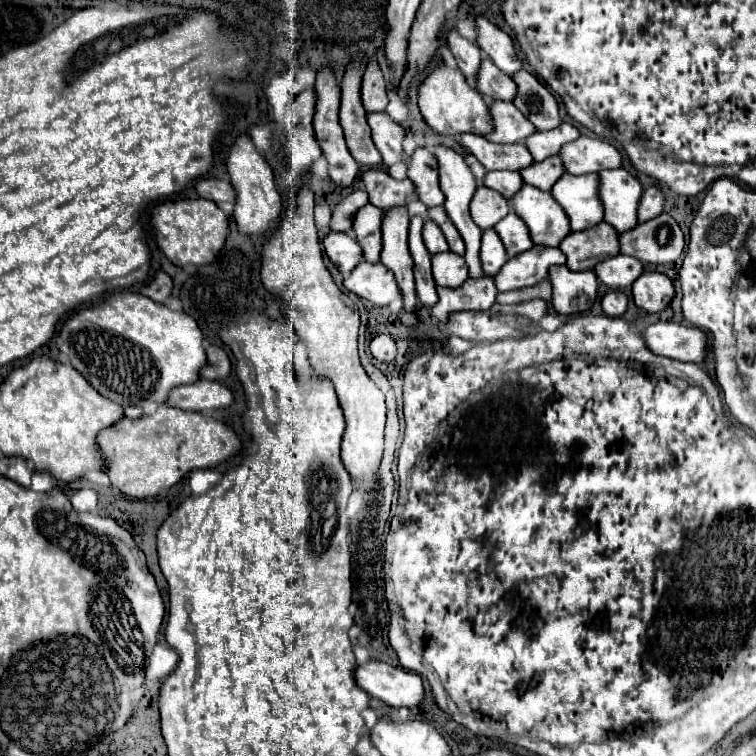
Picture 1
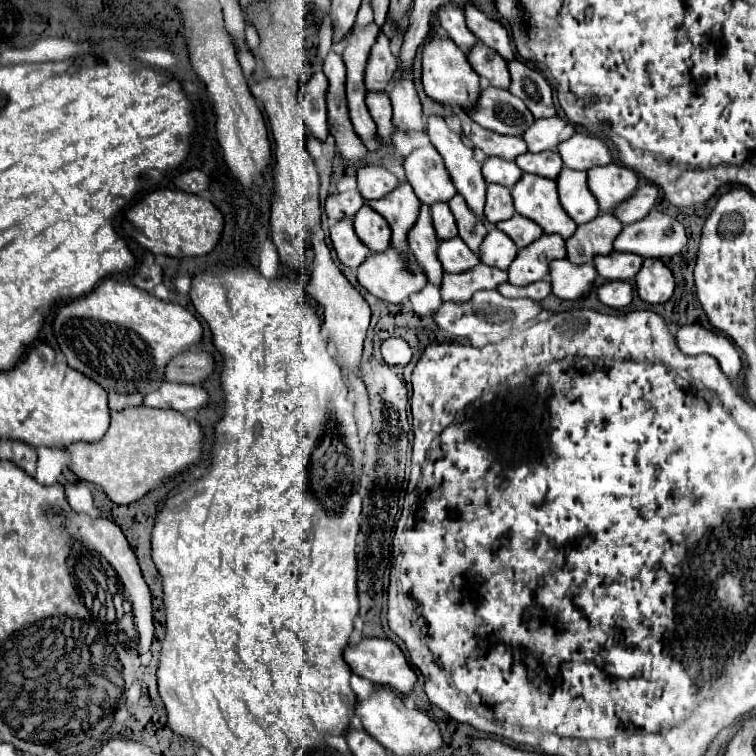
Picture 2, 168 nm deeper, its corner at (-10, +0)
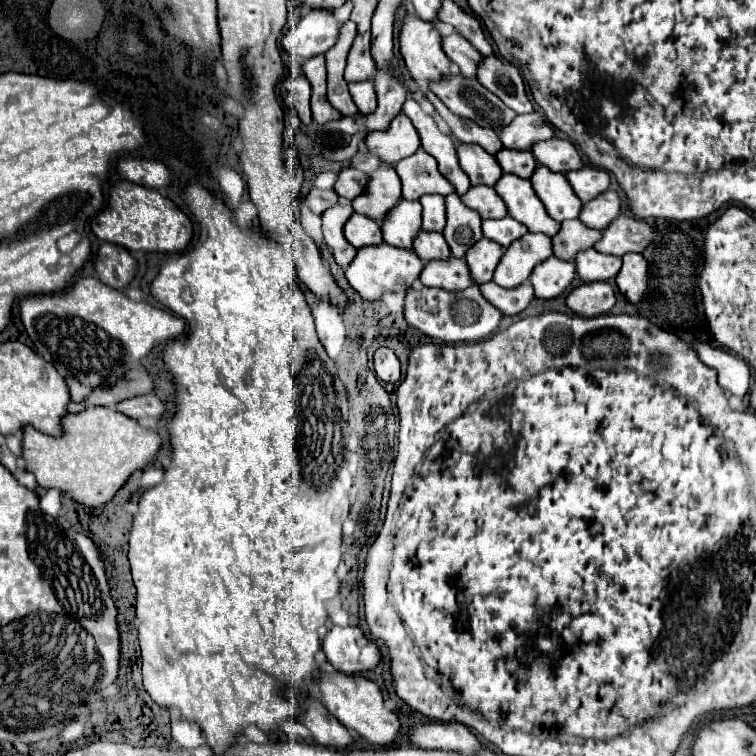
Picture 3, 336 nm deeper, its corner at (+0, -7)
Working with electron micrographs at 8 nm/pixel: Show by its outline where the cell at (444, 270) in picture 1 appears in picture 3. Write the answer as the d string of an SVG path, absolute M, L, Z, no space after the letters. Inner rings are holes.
M420 230L412 242L412 248L422 260L436 260L436 258L448 258L450 256L448 244L440 232Z

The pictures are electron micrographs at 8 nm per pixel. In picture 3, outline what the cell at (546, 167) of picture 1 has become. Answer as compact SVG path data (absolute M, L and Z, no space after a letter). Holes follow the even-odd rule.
M500 148L496 152L496 160L502 166L504 172L516 174L520 178L530 178L532 168L536 168L536 160L532 152L526 150L512 150L512 148Z

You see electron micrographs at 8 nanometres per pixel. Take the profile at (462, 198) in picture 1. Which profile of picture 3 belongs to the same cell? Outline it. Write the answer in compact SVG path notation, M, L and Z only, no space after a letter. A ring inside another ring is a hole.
M406 98L402 112L410 118L414 128L418 130L420 140L422 140L422 148L436 158L438 170L456 186L456 194L464 194L470 188L470 182L468 182L466 172L458 164L452 136L442 134L440 128L436 126L436 122L432 120L432 116L428 116L420 108L420 104L412 98Z

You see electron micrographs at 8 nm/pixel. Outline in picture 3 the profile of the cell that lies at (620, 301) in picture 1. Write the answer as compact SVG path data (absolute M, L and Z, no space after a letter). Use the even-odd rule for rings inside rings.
M608 282L580 284L566 296L566 306L578 316L608 314L614 302L616 302L616 296Z

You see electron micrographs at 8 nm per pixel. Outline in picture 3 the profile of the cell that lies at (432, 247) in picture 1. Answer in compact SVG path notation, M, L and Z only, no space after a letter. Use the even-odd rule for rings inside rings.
M424 194L420 198L422 204L422 230L428 232L442 232L446 224L446 208L444 208L444 196L438 194Z

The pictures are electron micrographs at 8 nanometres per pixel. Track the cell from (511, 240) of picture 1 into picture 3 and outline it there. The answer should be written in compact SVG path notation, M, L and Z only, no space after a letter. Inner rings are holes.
M504 216L504 220L482 220L482 232L486 238L498 242L500 246L512 244L512 240L518 240L528 232L524 224L514 220L512 216Z

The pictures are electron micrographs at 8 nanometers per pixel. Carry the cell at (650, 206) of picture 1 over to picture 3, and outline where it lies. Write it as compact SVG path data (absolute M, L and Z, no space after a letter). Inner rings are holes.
M606 190L604 194L596 196L590 202L582 204L580 210L580 220L588 226L588 228L596 228L596 230L604 230L608 228L608 224L620 214L620 198L614 190Z

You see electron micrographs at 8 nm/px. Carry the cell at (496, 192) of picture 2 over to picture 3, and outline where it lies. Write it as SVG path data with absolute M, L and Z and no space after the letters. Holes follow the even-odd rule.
M470 186L470 190L460 196L460 200L468 208L476 210L482 218L504 218L508 214L504 200L490 186Z

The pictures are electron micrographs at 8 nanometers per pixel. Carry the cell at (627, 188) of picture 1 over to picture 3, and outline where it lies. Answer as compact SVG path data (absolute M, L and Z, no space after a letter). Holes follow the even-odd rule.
M584 166L580 170L570 170L564 176L582 202L596 198L610 186L608 172L604 172L600 168L592 168L592 166Z

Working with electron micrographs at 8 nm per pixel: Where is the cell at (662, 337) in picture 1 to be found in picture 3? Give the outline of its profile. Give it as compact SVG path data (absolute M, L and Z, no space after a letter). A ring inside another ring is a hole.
M696 344L696 352L706 366L712 366L718 372L718 384L724 390L732 396L746 396L750 388L750 370L742 358L732 356L726 350L712 348L710 344Z

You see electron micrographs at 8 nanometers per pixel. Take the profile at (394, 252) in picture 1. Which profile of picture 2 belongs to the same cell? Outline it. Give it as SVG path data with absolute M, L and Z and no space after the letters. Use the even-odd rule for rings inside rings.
M402 183L398 189L394 189L394 193L378 201L368 201L368 205L372 205L372 209L376 209L388 221L392 229L390 245L402 255L406 255L408 263L412 263L410 251L408 251L408 233L414 227L420 213L420 205L422 205L414 189L410 189L408 183Z

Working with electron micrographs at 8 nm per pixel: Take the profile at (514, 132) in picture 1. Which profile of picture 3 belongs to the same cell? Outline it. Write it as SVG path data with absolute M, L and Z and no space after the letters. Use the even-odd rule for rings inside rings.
M450 74L440 82L428 82L428 88L460 118L470 118L496 132L516 116L516 112L504 106L504 102L488 92L478 80L462 74Z

